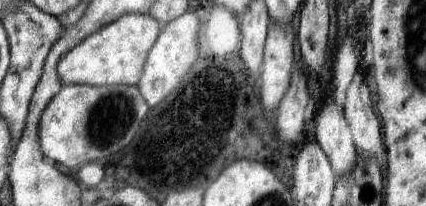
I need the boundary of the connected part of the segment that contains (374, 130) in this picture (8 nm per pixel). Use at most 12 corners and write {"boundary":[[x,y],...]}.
{"boundary":[[364,74],[343,104],[358,154],[383,154],[382,123]]}

